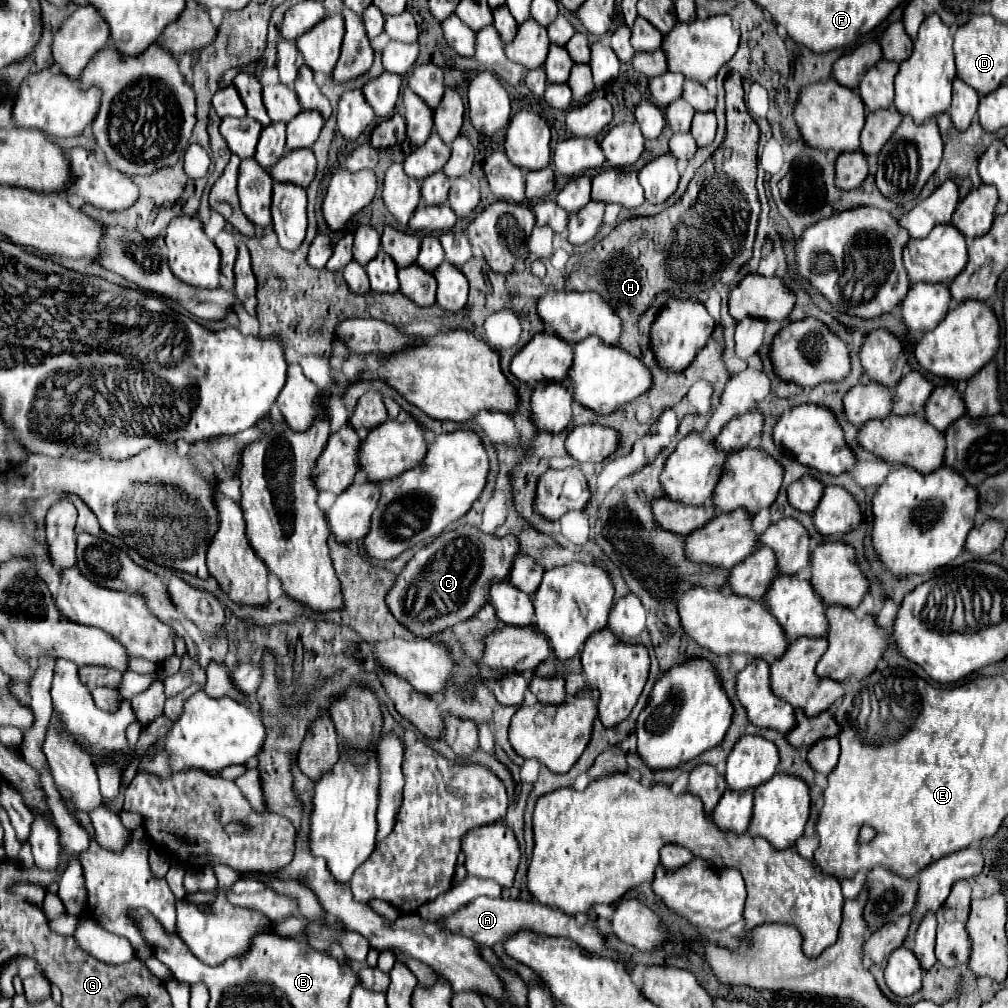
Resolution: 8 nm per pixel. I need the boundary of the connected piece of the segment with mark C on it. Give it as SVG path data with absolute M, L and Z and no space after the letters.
M458 526L444 532L420 548L408 566L400 572L386 604L394 618L416 636L430 638L458 622L474 616L490 598L490 586L510 576L512 562L518 554L518 538L484 534L474 526Z

